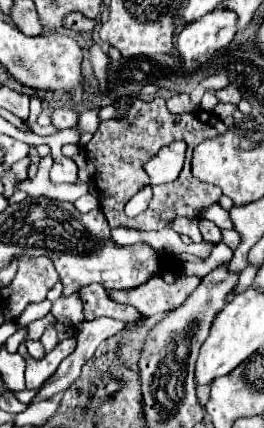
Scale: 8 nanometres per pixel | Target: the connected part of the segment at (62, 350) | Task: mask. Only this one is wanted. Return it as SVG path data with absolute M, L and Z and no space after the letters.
M68 338L58 343L58 346L47 354L46 357L40 360L34 360L28 355L25 343L22 343L18 348L18 353L26 361L26 389L38 389L56 371L61 361L74 351L75 347L75 338Z

